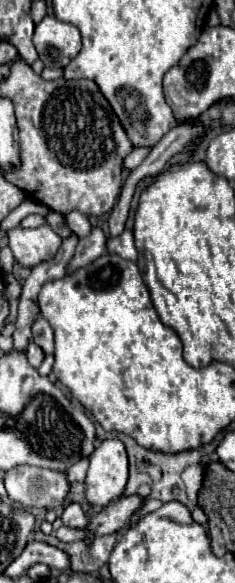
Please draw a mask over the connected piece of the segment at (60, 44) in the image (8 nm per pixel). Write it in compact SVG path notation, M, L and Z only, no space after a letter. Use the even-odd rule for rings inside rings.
M46 16L40 24L36 24L34 46L44 66L64 68L72 58L78 56L82 48L82 36L74 24Z

